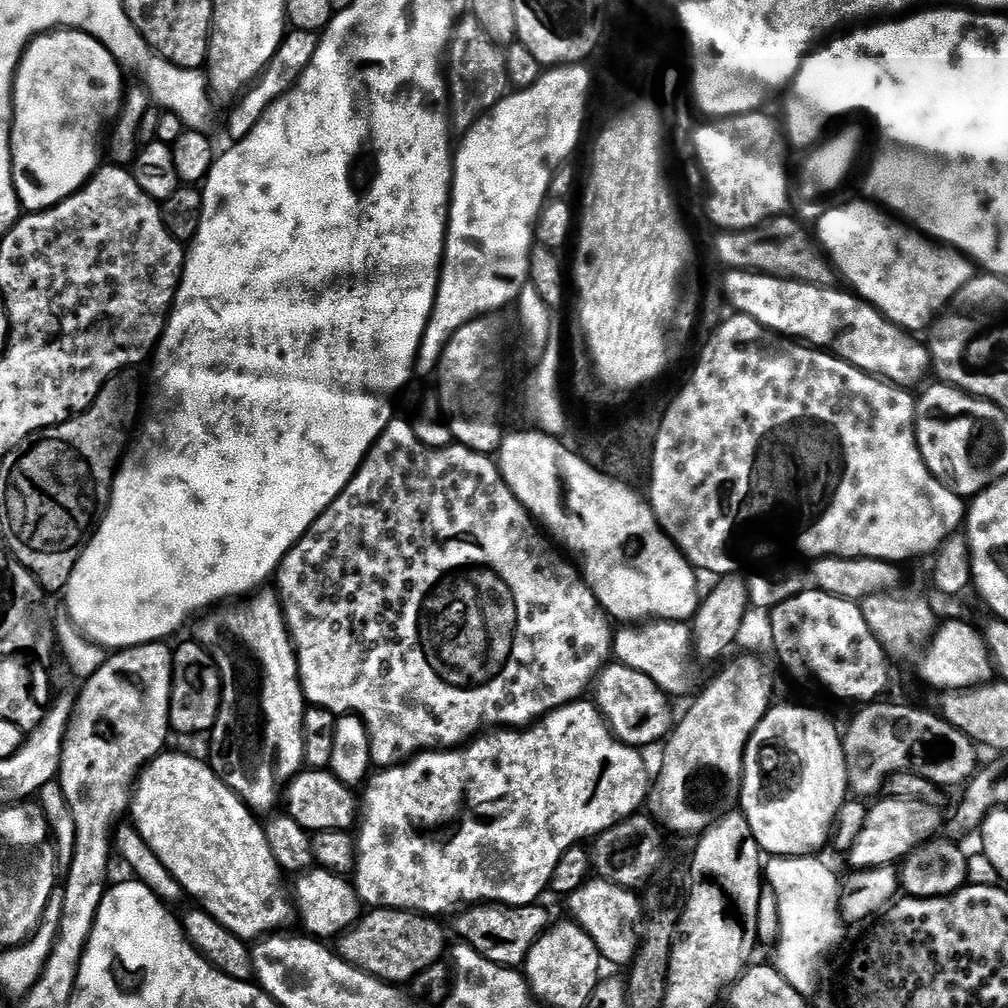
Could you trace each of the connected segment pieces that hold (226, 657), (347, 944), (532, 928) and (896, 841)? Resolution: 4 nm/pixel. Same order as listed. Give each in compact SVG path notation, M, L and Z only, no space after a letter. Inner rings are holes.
M269 590L257 591L255 594L249 595L247 598L241 599L239 602L228 602L223 606L213 607L211 610L205 611L199 617L200 625L196 628L195 643L201 644L206 651L212 655L212 661L216 663L216 668L220 672L220 709L218 710L218 718L216 724L211 730L208 744L207 763L211 764L216 772L216 776L230 790L234 790L239 794L240 799L257 814L263 812L271 813L276 803L281 803L282 793L287 789L291 779L297 772L301 771L304 764L304 743L302 742L302 718L306 701L304 691L300 689L300 667L296 665L296 650L292 647L292 637L288 634L288 626L284 623L284 610L280 607L280 598L275 591Z
M377 908L367 911L343 933L336 945L337 953L348 964L388 983L409 983L426 966L441 963L444 952L444 928L431 915Z
M476 902L463 909L464 913L456 920L456 932L484 961L501 964L503 968L519 969L530 954L530 946L534 946L537 938L550 926L548 912L542 905L540 902L526 906Z
M908 796L879 800L877 799L877 804L869 810L868 817L865 818L864 825L848 852L848 860L853 864L853 869L886 868L895 865L895 860L903 861L911 857L920 845L929 843L939 833L936 832L939 828L941 831L946 820L945 813L940 813L934 805L927 804L924 800L911 800Z

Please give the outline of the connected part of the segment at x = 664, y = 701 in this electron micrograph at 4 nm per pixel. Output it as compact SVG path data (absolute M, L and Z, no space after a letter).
M609 663L595 681L595 692L594 703L601 716L608 721L608 727L624 744L631 744L641 750L647 749L647 744L659 745L674 727L672 708L668 705L668 693L663 692L654 682L650 682L646 674L627 668L625 664Z

